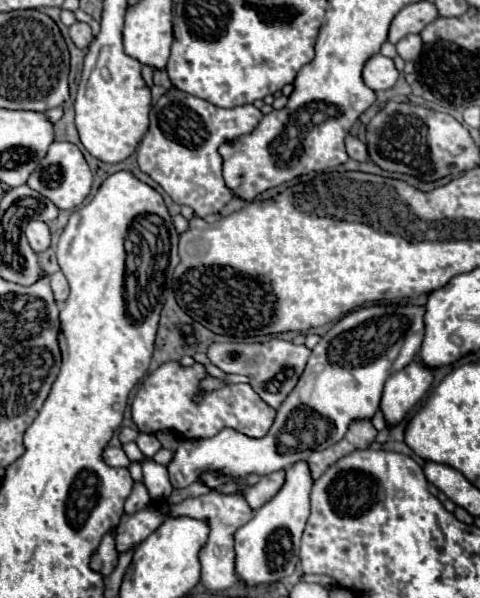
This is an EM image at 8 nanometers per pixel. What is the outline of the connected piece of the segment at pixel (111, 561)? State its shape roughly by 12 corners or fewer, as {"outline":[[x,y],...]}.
{"outline":[[113,530],[91,556],[91,568],[109,576],[117,566]]}

